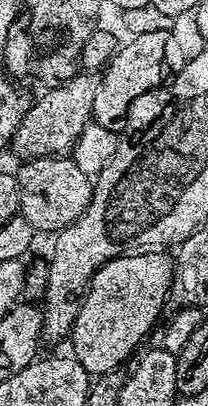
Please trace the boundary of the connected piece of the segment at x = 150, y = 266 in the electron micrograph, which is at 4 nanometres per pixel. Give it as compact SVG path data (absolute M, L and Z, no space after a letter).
M144 251L141 255L119 255L109 260L91 278L69 336L69 344L75 350L73 358L88 375L98 377L120 370L123 362L136 354L135 346L150 333L159 314L164 314L174 272L170 254Z

